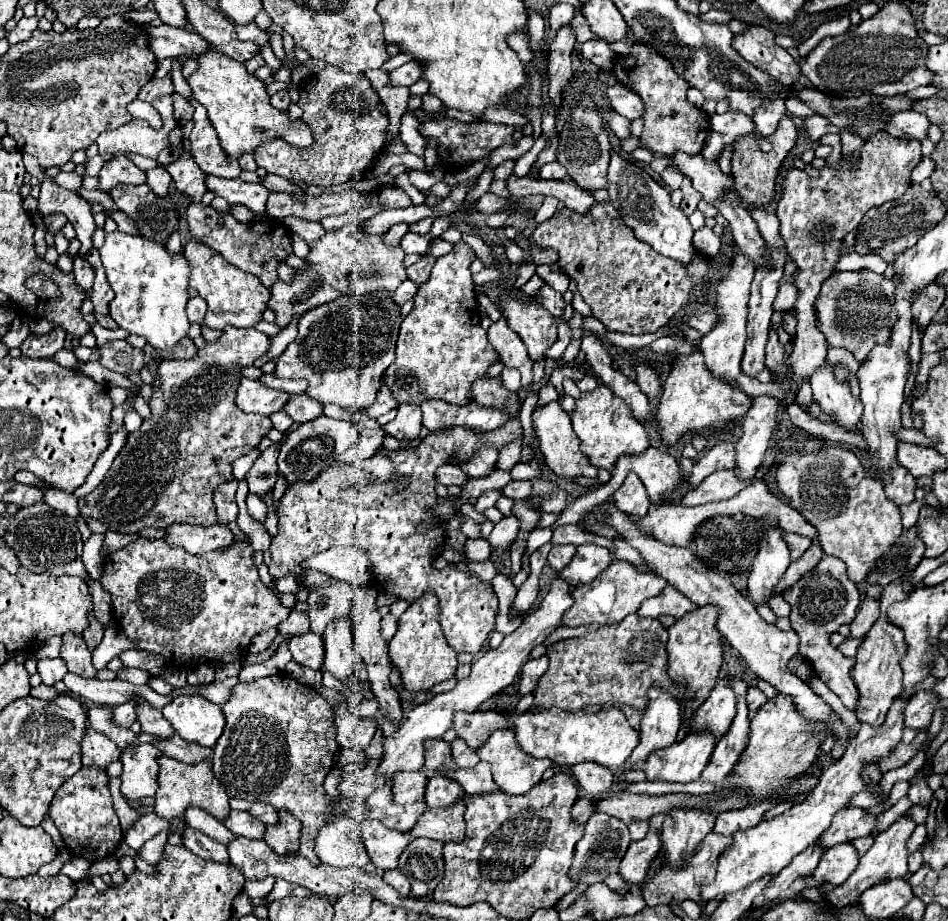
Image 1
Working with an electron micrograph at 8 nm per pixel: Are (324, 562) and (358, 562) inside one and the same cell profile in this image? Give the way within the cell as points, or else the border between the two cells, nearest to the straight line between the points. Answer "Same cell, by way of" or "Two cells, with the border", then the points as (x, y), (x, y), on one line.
Same cell, by way of (341, 564)

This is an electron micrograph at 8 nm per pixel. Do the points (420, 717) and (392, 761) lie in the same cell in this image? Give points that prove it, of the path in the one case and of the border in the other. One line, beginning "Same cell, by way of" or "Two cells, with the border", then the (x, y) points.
Same cell, by way of (408, 737)

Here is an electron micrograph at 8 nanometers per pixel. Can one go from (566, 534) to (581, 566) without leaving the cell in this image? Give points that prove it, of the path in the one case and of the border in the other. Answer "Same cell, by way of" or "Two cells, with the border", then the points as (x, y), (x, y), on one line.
Two cells, with the border (577, 546), (593, 543), (602, 547), (607, 547), (608, 549), (611, 549), (611, 552), (613, 552)

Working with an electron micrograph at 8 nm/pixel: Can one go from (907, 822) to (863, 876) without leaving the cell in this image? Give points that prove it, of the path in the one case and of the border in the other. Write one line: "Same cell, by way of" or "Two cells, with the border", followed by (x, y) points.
Same cell, by way of (882, 869), (863, 875)

